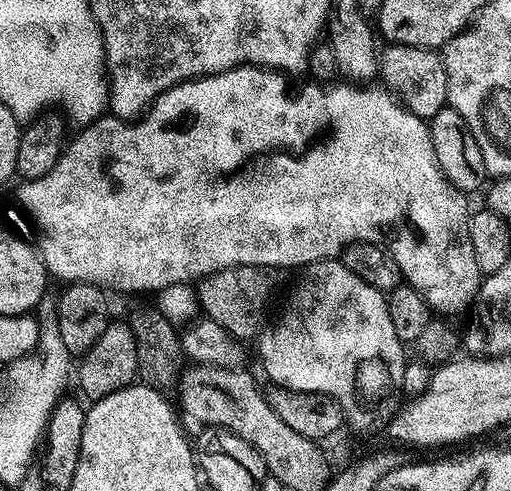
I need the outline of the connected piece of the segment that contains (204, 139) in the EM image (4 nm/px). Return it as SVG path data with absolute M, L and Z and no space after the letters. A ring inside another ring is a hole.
M258 66L230 68L227 72L218 72L215 76L198 76L195 80L184 80L182 84L174 84L172 88L165 90L156 98L155 103L146 109L145 115L142 118L136 119L134 122L122 120L120 116L104 114L97 117L92 124L82 125L78 129L79 133L76 136L74 133L68 139L62 154L57 158L57 166L53 166L53 170L49 170L49 174L45 174L36 180L23 180L20 183L19 200L23 203L24 210L31 215L31 220L35 223L36 230L39 231L37 244L41 249L43 265L47 268L48 273L54 279L56 276L59 280L65 280L63 282L66 282L68 285L92 284L94 287L104 289L111 294L113 292L162 292L163 294L174 288L175 285L190 285L192 282L202 280L205 276L212 276L221 270L229 270L237 266L253 266L254 268L265 268L268 270L276 270L275 268L299 268L298 270L303 270L312 264L320 264L323 260L334 260L342 257L345 249L351 244L372 244L378 248L384 248L391 255L393 262L397 262L400 277L410 287L417 289L425 298L428 306L436 313L451 314L447 312L463 312L466 308L468 311L472 307L475 297L479 294L481 283L481 273L477 266L477 258L473 258L473 242L469 242L469 230L467 229L469 219L469 207L467 208L468 197L460 188L453 186L449 182L449 178L445 178L445 174L437 162L437 154L433 150L428 121L409 111L394 92L383 86L371 88L375 86L364 86L359 82L342 82L343 84L337 84L338 82L310 82L311 84L303 84L299 89L295 89L287 85L287 80L288 77L284 73L274 68L261 68Z

